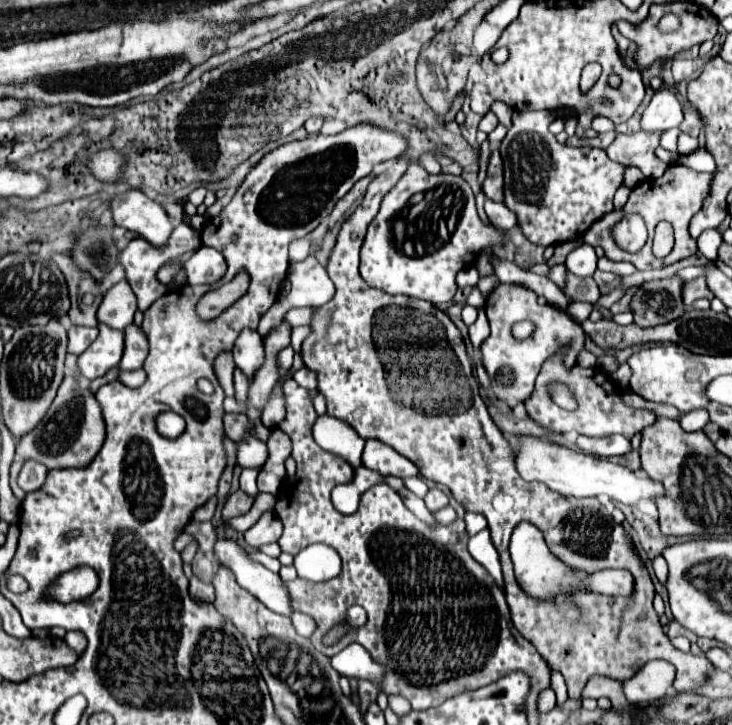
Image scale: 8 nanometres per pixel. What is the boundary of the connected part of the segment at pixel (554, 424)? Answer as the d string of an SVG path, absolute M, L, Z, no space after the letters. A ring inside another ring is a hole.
M553 356L543 364L543 368L537 376L537 382L535 382L535 390L533 390L531 398L525 402L525 408L527 408L529 416L545 430L553 430L553 432L575 430L575 432L579 432L583 436L591 436L591 438L603 438L603 436L613 436L613 434L623 434L625 438L633 438L633 434L637 430L643 430L657 420L657 416L651 410L643 410L643 408L625 404L621 398L621 392L613 386L613 382L609 380L609 376L605 372L601 372L599 368L581 368L581 366L573 366L571 370L567 370L563 366L561 356ZM553 380L559 380L573 390L575 398L579 400L577 412L563 412L559 406L555 406L551 402L547 384Z

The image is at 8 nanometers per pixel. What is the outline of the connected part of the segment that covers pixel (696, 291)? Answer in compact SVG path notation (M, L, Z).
M693 278L693 280L687 280L683 282L681 286L681 298L683 298L683 306L685 308L691 308L693 300L697 298L713 298L713 294L709 292L707 284L705 284L705 278Z

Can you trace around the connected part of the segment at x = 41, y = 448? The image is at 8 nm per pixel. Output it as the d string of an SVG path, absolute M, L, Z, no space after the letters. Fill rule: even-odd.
M67 376L59 386L57 398L51 404L49 414L33 432L17 442L17 454L21 454L25 460L33 458L45 464L49 470L65 466L87 466L97 456L97 450L101 450L103 440L105 424L95 396L87 388L79 386L71 376Z

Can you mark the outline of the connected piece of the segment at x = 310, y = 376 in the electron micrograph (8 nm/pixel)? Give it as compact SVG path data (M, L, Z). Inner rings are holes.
M301 368L301 370L297 370L295 374L293 374L293 378L303 386L303 388L307 388L307 390L313 390L317 384L317 380L315 380L315 372L311 372L309 368Z

